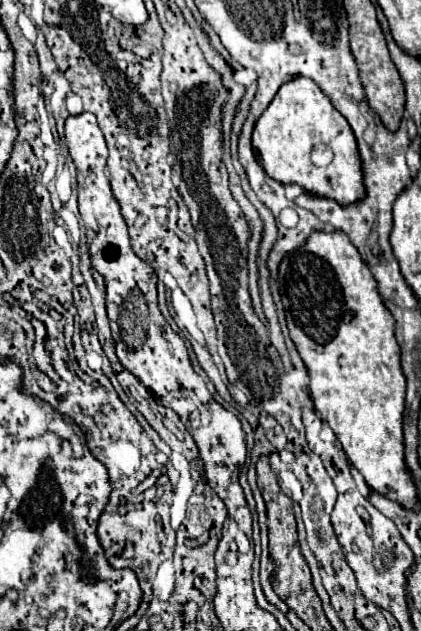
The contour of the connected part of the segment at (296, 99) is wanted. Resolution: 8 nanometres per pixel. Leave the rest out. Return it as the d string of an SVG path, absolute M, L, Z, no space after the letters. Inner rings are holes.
M298 76L280 88L276 100L272 100L256 122L252 146L264 172L280 184L298 184L306 192L336 200L342 206L350 206L366 198L356 136L328 96L324 96L318 84L308 78ZM316 144L326 144L334 152L334 158L326 168L318 168L310 160L310 152Z

